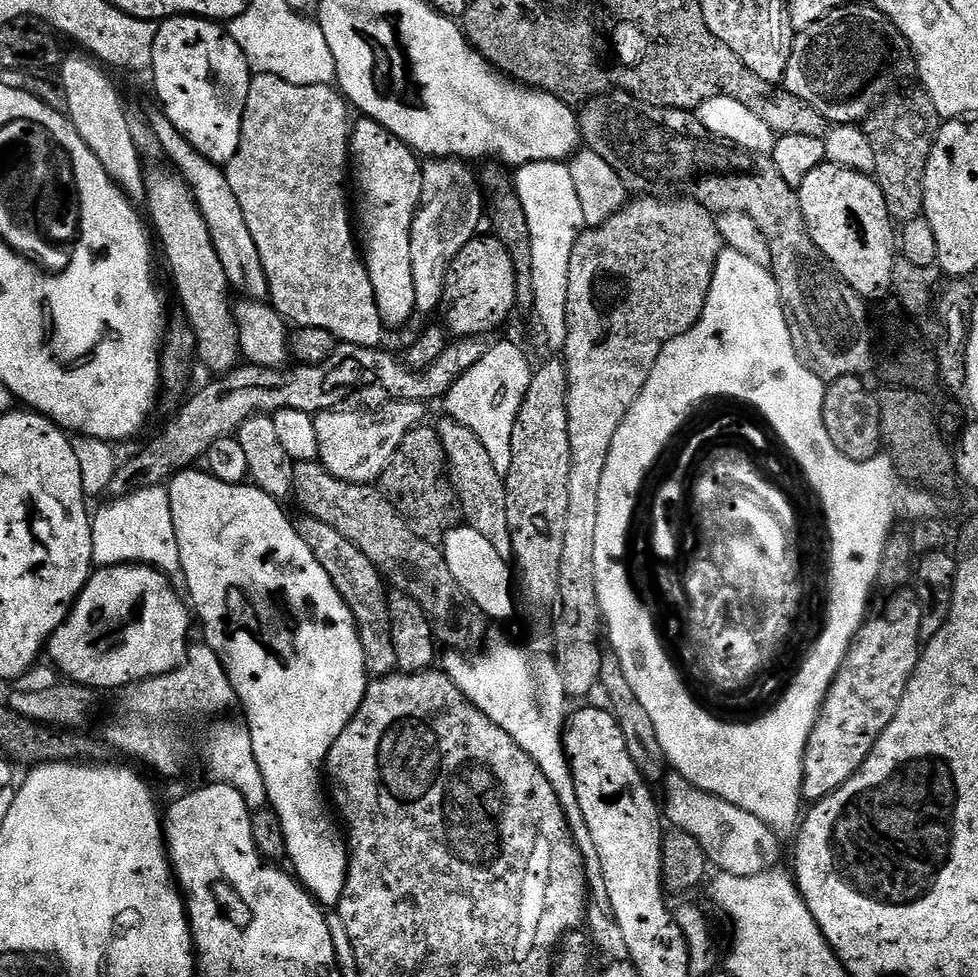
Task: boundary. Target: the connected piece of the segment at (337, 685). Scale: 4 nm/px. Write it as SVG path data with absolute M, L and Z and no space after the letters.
M181 470L177 472L171 480L167 481L166 484L168 489L168 497L170 498L170 510L172 511L172 517L174 518L174 534L178 538L180 572L182 573L182 577L184 576L185 582L188 583L189 593L187 592L187 595L190 597L190 604L194 609L195 615L197 612L197 614L200 615L201 622L204 623L204 636L206 639L208 639L207 647L211 649L211 651L216 652L218 658L224 664L224 671L227 673L230 683L233 684L233 688L236 690L236 697L238 699L239 707L244 707L244 712L246 715L248 715L244 716L246 717L246 723L253 738L254 757L257 758L258 767L262 772L262 778L265 779L265 790L266 794L268 795L267 803L278 814L278 818L282 822L282 830L286 830L286 846L288 847L287 859L289 861L292 860L293 866L291 865L291 867L294 869L294 875L296 879L299 880L300 883L303 884L304 887L316 897L317 901L319 901L321 905L329 906L328 904L332 904L332 906L336 906L339 905L340 899L342 898L342 890L346 886L346 874L348 873L348 853L350 849L346 843L345 833L342 831L337 817L335 815L332 817L331 814L328 813L327 806L324 805L324 796L326 800L326 792L325 789L324 792L322 789L320 789L320 776L322 780L322 773L325 771L326 761L328 759L328 755L330 754L330 750L334 746L334 742L338 742L338 734L342 734L342 730L346 730L346 726L354 718L354 714L358 710L358 706L362 706L364 695L366 694L366 690L368 689L370 683L370 675L367 670L367 658L364 656L358 625L356 623L356 619L354 618L354 614L352 613L352 607L345 602L344 596L336 589L334 582L330 578L330 574L326 574L326 570L318 562L318 558L314 558L314 554L310 550L310 546L306 546L306 542L302 537L300 537L299 527L297 527L295 523L291 524L291 522L288 521L287 514L280 509L282 504L279 499L276 499L270 494L263 492L262 489L253 486L251 483L245 482L242 484L227 484L226 482L222 482L220 479L218 479L217 476L212 475L212 473L207 470L201 470L201 472L196 471L197 470Z

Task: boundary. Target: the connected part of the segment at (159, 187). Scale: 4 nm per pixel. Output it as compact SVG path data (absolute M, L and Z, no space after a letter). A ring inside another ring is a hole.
M162 166L149 167L144 173L146 205L152 214L155 239L159 247L164 247L164 260L172 271L184 318L196 338L195 359L199 363L201 360L212 374L227 374L242 360L232 287L188 181L172 166L158 167Z

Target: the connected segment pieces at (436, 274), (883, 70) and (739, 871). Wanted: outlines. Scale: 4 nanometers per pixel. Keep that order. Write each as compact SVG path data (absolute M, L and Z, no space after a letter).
M432 158L423 165L424 185L410 242L417 313L432 312L444 304L444 289L453 262L481 231L480 219L486 216L486 196L477 173L468 168L471 167L465 161L455 158Z
M848 2L844 7L834 9L829 16L823 16L817 24L803 29L792 41L790 62L782 84L790 94L814 106L814 110L818 110L818 114L822 114L829 125L859 125L901 87L899 84L903 80L908 80L911 76L913 79L917 72L916 56L908 47L908 40L902 30L898 30L890 17L873 8L871 3Z
M672 774L663 781L666 820L673 829L690 834L698 841L707 859L717 864L721 873L732 876L756 876L780 864L780 840L777 829L769 826L762 818L742 810L736 804L696 788L686 777Z

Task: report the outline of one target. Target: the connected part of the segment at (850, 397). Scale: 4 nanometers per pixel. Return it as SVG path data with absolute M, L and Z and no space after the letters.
M843 376L831 381L824 390L824 421L828 438L851 460L872 460L881 455L884 444L884 418L880 401L859 376Z

